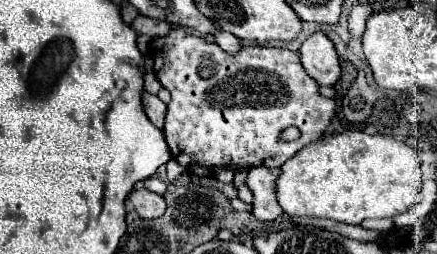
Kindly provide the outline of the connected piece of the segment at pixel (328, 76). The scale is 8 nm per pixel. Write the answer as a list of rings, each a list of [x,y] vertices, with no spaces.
[[[314,33],[304,41],[300,47],[300,63],[320,87],[330,87],[340,79],[338,53],[324,33]]]

